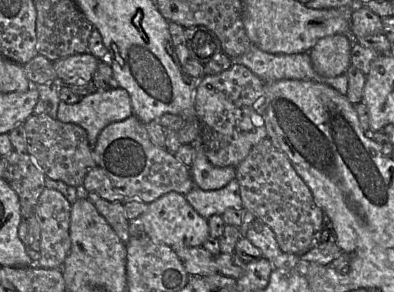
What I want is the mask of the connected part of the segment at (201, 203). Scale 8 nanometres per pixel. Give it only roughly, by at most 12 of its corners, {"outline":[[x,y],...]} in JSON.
{"outline":[[236,178],[218,190],[194,186],[184,196],[205,219],[243,208]]}

